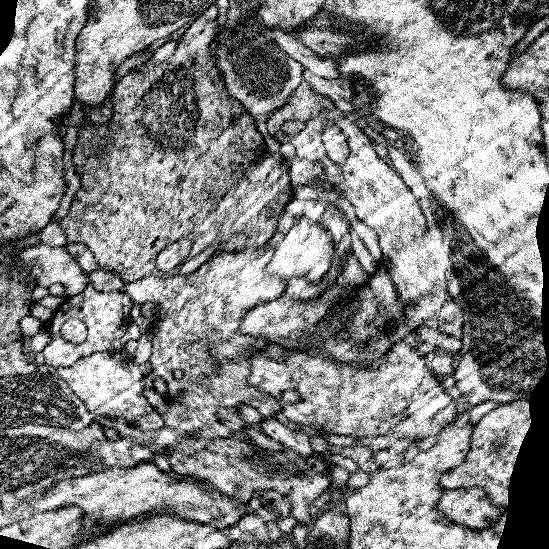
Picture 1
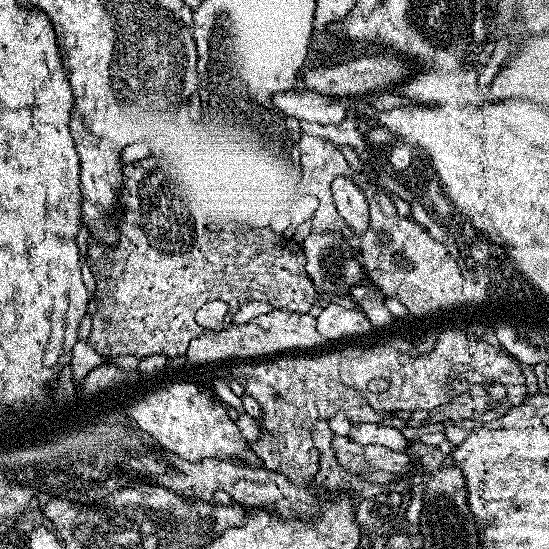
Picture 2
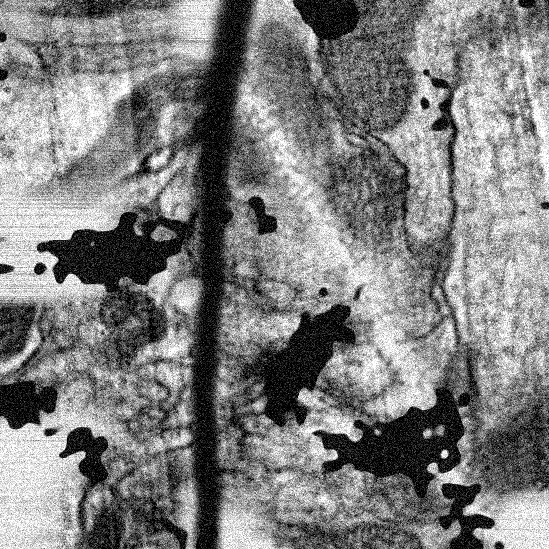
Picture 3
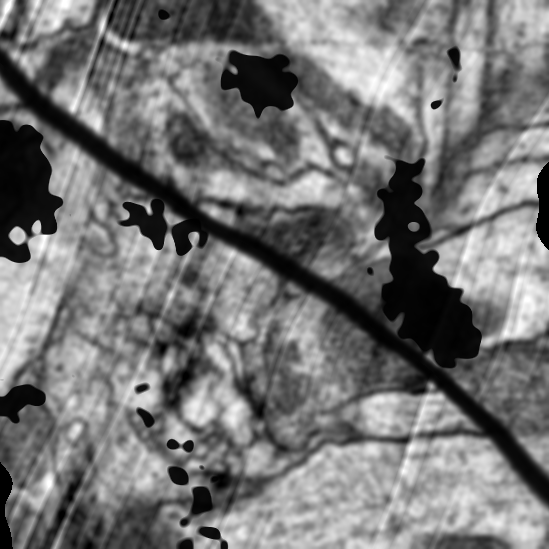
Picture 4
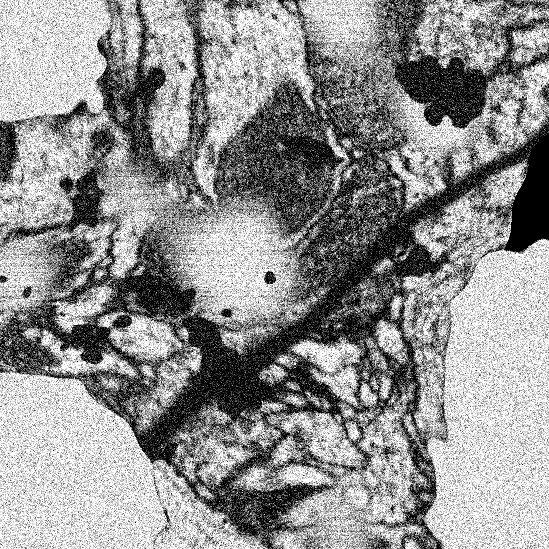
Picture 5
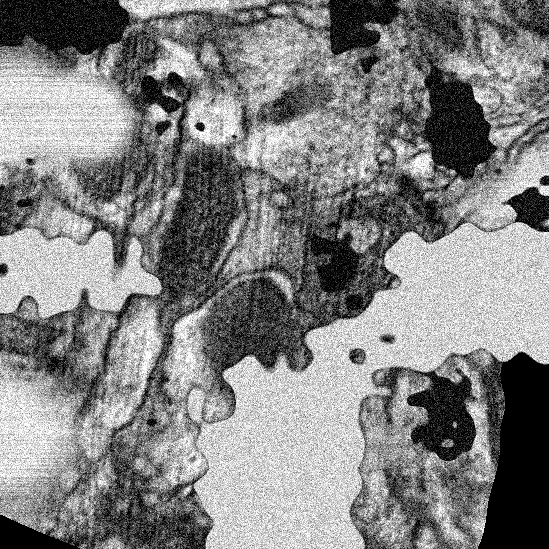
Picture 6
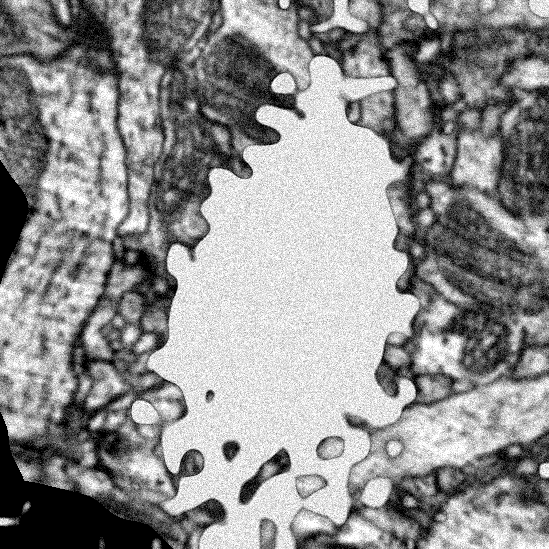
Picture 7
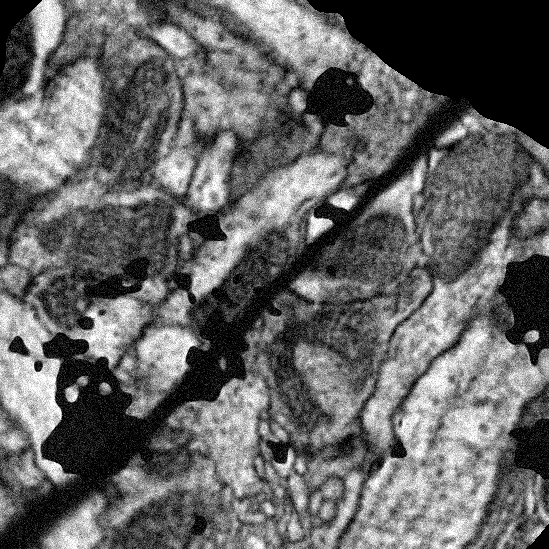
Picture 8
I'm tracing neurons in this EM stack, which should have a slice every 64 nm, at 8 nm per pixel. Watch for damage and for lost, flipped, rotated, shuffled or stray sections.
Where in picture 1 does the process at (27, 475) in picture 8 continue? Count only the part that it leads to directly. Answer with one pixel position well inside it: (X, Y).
(262, 441)

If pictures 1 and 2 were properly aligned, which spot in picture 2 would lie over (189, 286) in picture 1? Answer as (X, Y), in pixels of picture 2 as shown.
(252, 336)

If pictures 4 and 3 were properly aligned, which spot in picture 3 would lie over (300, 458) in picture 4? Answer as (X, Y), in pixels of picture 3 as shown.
(449, 315)

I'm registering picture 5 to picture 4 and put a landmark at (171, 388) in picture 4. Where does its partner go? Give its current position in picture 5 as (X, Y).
(317, 403)

